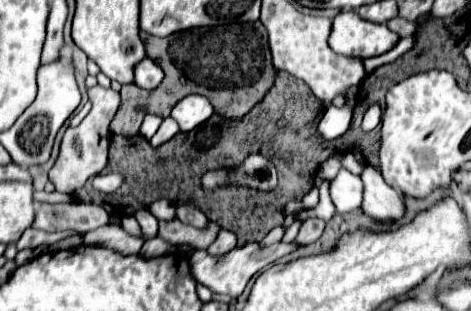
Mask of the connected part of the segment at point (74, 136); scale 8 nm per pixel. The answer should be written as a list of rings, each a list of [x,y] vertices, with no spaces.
[[[99,85],[89,89],[89,101],[91,101],[91,111],[89,115],[81,121],[79,127],[67,129],[61,141],[61,151],[59,157],[49,171],[49,181],[55,185],[59,193],[75,193],[81,189],[89,177],[99,175],[107,163],[109,163],[109,145],[111,145],[111,131],[109,125],[119,109],[119,93],[113,89],[103,89]]]

